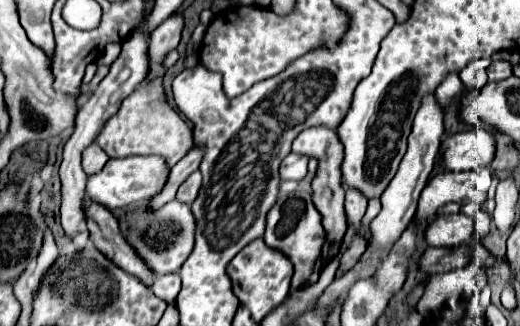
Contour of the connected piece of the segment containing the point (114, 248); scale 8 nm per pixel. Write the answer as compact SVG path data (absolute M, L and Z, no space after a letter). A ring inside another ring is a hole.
M85 200L85 216L87 216L87 228L91 232L93 246L99 248L107 258L117 262L117 266L121 266L125 272L141 278L149 286L151 270L125 242L125 238L121 236L121 228L115 216L111 214L111 210L91 200Z

